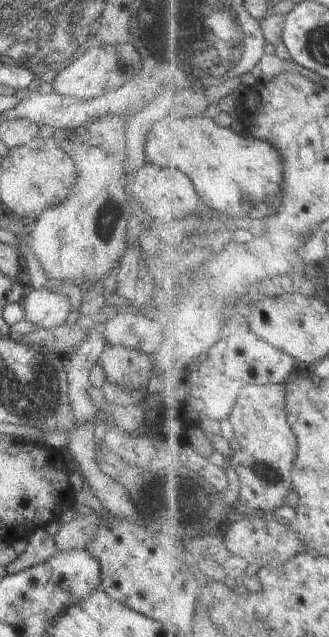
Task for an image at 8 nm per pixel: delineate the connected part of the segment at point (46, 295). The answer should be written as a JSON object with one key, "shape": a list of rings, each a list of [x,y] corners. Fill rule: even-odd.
{"shape":[[[35,289],[21,302],[23,319],[34,323],[39,329],[55,328],[66,323],[72,315],[71,303],[65,292],[52,289]]]}

